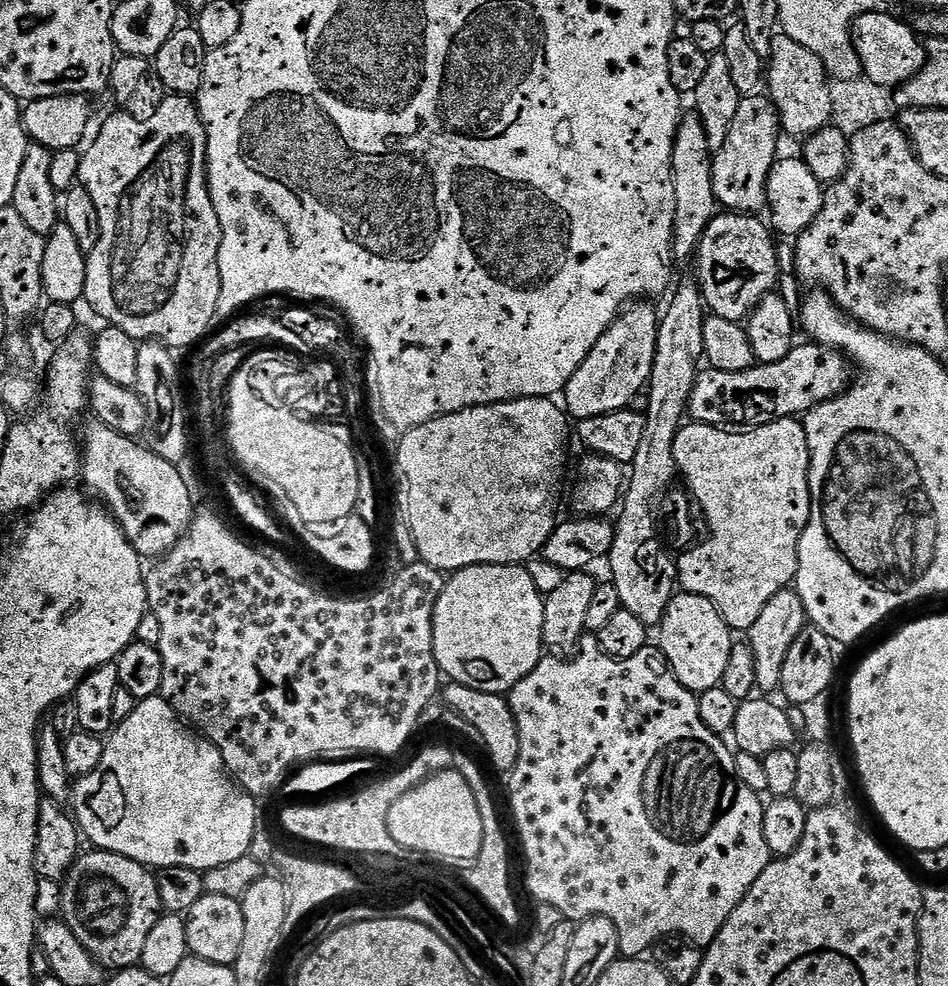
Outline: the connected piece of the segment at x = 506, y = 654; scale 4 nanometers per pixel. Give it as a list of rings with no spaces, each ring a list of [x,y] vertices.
[[[475,564],[469,568],[462,568],[458,572],[451,573],[450,579],[445,583],[434,610],[434,654],[441,673],[451,683],[470,686],[474,690],[486,690],[487,692],[498,692],[501,694],[511,692],[512,687],[517,682],[522,678],[526,678],[526,674],[530,674],[530,670],[534,670],[534,666],[539,662],[542,653],[545,651],[544,639],[542,638],[543,613],[544,596],[535,588],[534,581],[530,578],[527,567],[519,564]]]

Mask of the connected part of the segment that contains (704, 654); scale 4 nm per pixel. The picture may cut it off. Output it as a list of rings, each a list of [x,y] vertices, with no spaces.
[[[681,591],[673,595],[666,614],[658,625],[658,647],[672,668],[672,675],[690,691],[697,694],[721,687],[724,683],[726,665],[734,643],[734,633],[718,610],[706,598]]]

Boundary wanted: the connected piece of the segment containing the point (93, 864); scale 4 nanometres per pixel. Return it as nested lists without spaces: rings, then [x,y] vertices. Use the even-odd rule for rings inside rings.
[[[88,850],[73,864],[62,887],[59,915],[97,964],[105,970],[139,965],[146,938],[162,915],[156,872],[122,854]]]

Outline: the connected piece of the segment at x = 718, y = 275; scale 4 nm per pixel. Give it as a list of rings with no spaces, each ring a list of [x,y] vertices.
[[[725,211],[717,214],[710,226],[706,226],[694,260],[700,263],[698,283],[711,315],[744,322],[760,305],[762,298],[773,295],[775,288],[772,287],[780,276],[780,256],[772,241],[773,229],[760,219],[756,214]]]

